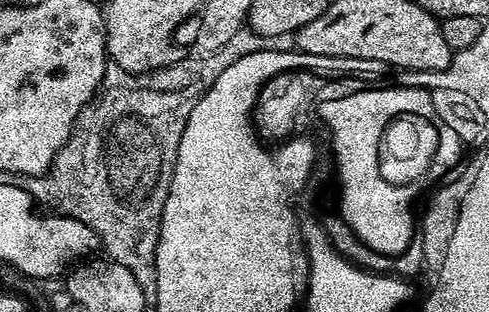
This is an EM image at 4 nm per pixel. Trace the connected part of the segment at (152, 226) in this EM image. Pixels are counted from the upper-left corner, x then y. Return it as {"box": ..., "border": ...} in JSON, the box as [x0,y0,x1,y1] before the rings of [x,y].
{"box":[22,28,295,268],"border":[[[243,28],[219,50],[193,59],[194,86],[186,86],[183,90],[118,90],[115,94],[103,93],[95,97],[94,101],[89,102],[80,112],[70,139],[66,141],[64,148],[60,148],[50,169],[36,178],[26,178],[22,185],[35,203],[42,205],[43,202],[46,205],[43,207],[47,211],[63,218],[80,220],[80,224],[91,226],[100,239],[101,249],[103,251],[106,249],[105,257],[109,261],[138,268],[142,262],[141,254],[153,255],[155,248],[158,247],[158,233],[164,204],[170,195],[176,156],[180,148],[180,136],[184,136],[184,128],[188,124],[188,116],[192,116],[195,102],[206,95],[212,84],[216,84],[220,72],[236,64],[240,56],[248,56],[261,50],[293,50],[295,46],[294,34],[260,36],[252,29]]]}

